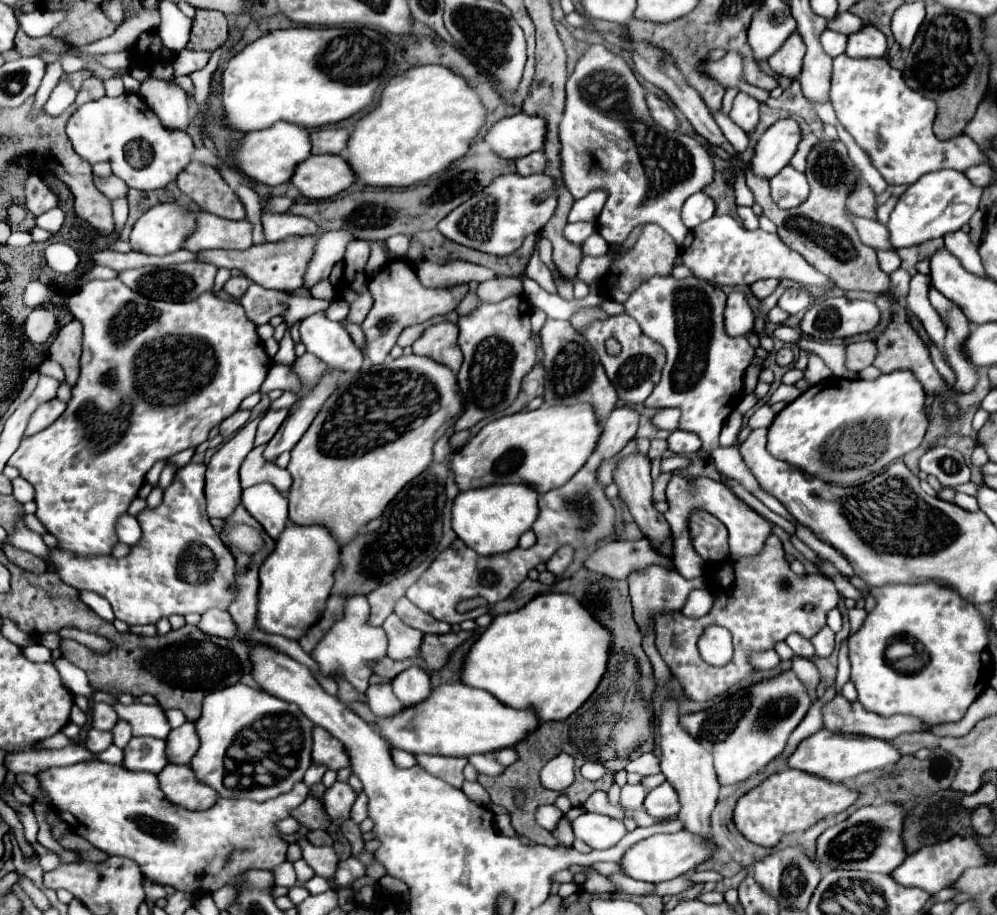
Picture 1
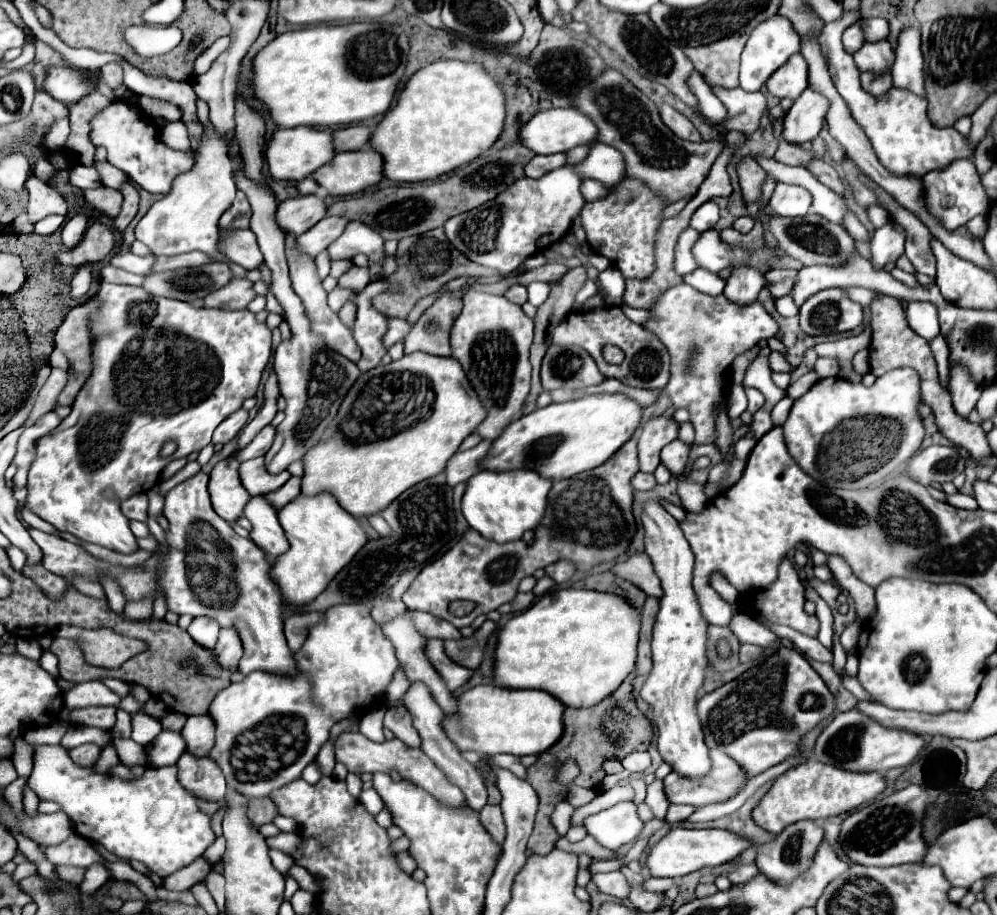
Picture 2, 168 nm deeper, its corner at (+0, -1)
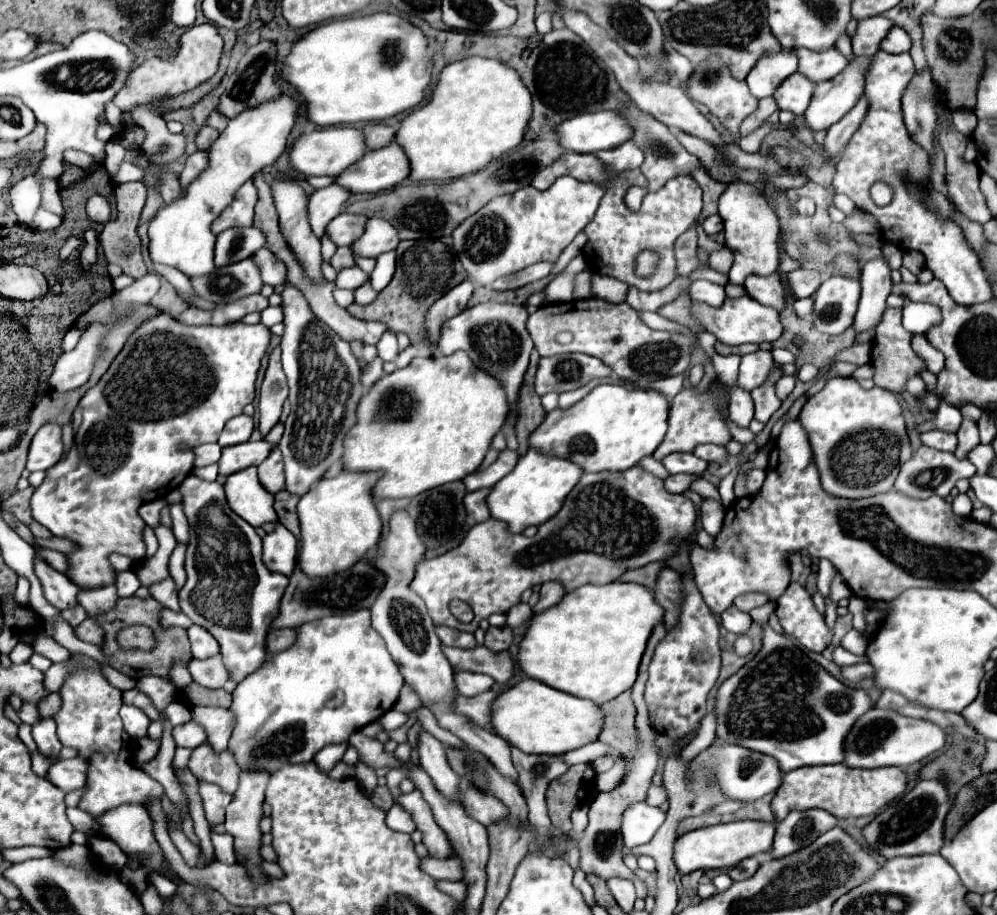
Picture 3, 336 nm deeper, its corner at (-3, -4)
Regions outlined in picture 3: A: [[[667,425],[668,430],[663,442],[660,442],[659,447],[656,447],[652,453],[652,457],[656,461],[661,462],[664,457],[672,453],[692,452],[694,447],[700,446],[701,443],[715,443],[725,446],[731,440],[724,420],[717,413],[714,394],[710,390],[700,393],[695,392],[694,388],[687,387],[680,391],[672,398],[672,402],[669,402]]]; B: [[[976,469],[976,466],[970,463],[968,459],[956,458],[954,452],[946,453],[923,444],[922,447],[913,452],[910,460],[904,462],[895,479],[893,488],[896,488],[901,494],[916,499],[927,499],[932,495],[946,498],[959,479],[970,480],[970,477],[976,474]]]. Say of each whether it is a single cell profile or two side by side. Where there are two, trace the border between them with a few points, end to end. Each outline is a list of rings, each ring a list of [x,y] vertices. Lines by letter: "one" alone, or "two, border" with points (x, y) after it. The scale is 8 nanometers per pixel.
A: one
B: one

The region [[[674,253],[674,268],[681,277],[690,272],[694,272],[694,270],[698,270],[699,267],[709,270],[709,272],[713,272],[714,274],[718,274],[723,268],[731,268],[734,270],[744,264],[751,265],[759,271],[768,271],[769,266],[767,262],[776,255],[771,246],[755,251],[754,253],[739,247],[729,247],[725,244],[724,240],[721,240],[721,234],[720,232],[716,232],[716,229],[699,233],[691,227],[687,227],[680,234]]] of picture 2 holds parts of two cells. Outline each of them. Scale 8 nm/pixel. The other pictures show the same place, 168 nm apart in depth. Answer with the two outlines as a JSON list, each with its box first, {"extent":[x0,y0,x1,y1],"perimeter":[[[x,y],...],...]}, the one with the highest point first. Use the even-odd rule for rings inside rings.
[{"extent":[674,227,700,277],"perimeter":[[[687,227],[678,238],[674,251],[674,268],[681,277],[699,268],[698,262],[695,261],[695,256],[692,252],[699,235],[700,233],[697,230]]]},{"extent":[692,229,776,274],"perimeter":[[[716,229],[700,233],[692,252],[699,267],[714,274],[718,274],[723,268],[734,270],[744,264],[759,271],[768,271],[767,262],[776,255],[771,246],[754,253],[739,247],[729,247],[721,240],[721,234]]]}]

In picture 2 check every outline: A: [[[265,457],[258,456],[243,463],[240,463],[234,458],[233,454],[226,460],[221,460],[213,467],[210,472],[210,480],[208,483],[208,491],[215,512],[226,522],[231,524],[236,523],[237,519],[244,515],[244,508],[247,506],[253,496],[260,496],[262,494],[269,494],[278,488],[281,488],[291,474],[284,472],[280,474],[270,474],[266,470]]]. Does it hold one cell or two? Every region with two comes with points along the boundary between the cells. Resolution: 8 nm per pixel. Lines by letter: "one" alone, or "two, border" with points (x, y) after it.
A: two, border (240, 463), (238, 468), (240, 482), (252, 496)

